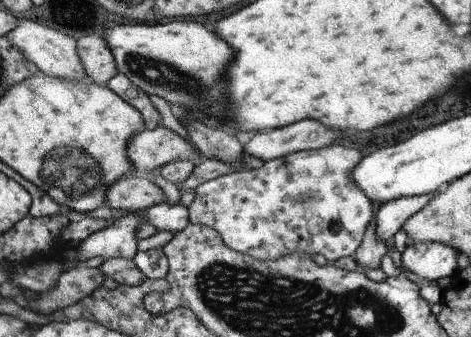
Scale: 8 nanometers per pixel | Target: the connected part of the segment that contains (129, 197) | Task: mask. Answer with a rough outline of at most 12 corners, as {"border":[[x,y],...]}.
{"border":[[133,173],[109,185],[105,206],[148,209],[166,195]]}

